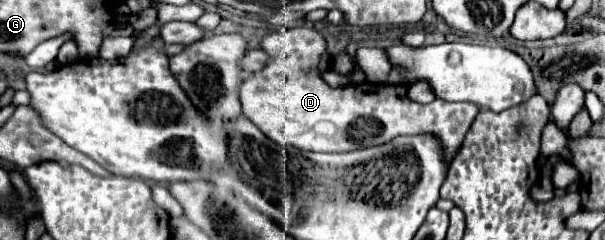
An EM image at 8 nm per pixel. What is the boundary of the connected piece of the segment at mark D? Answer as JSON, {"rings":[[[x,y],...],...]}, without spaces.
{"rings":[[[289,28],[289,30],[273,32],[267,38],[263,38],[261,48],[267,54],[271,54],[273,60],[253,78],[241,84],[239,88],[239,100],[243,106],[241,112],[259,130],[263,130],[267,138],[271,138],[273,142],[281,146],[295,146],[295,148],[311,150],[311,152],[351,152],[351,150],[391,142],[399,134],[431,132],[431,134],[437,134],[445,146],[449,146],[449,158],[453,158],[467,130],[471,128],[475,116],[479,114],[479,108],[473,106],[473,102],[445,102],[441,98],[435,98],[429,104],[413,102],[407,96],[397,96],[401,88],[393,84],[381,84],[381,86],[371,86],[371,88],[365,88],[363,84],[347,84],[347,86],[331,88],[319,74],[309,72],[309,58],[313,58],[309,56],[309,50],[325,50],[325,40],[313,28]]]}

